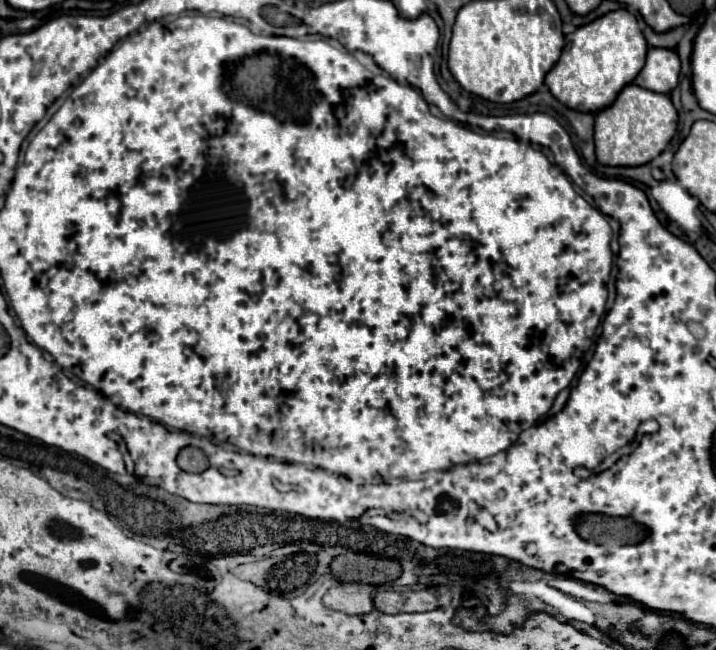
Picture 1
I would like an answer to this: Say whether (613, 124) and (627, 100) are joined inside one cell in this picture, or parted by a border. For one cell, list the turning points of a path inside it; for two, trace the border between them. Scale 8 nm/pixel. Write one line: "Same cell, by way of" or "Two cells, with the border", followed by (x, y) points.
Same cell, by way of (618, 112)

